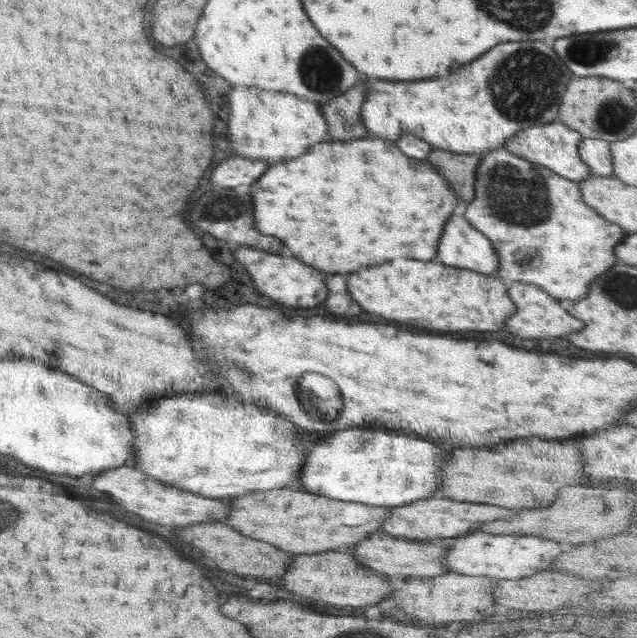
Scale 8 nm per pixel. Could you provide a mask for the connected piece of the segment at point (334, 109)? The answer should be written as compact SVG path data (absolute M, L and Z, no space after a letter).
M362 77L349 91L331 99L321 107L321 114L327 122L329 140L349 141L369 138L363 120L359 118L360 108L365 101L365 77Z

